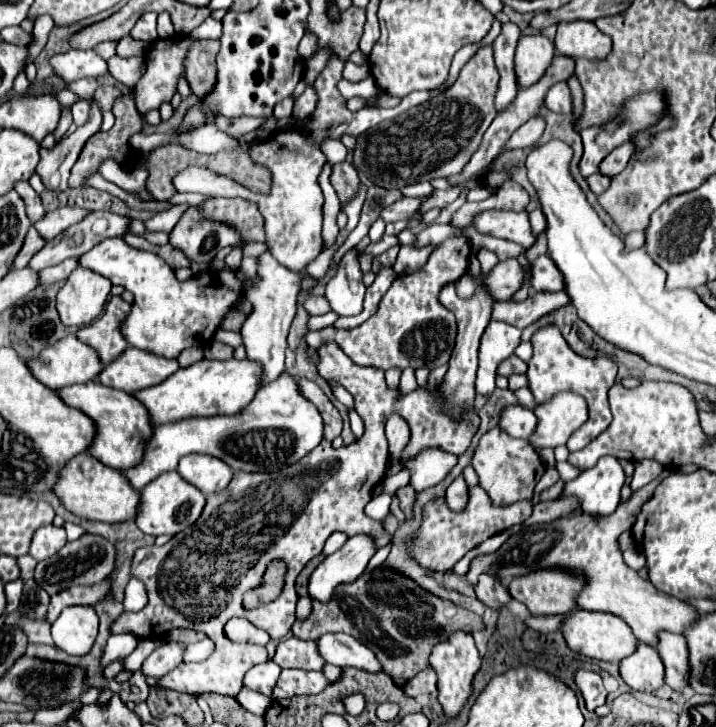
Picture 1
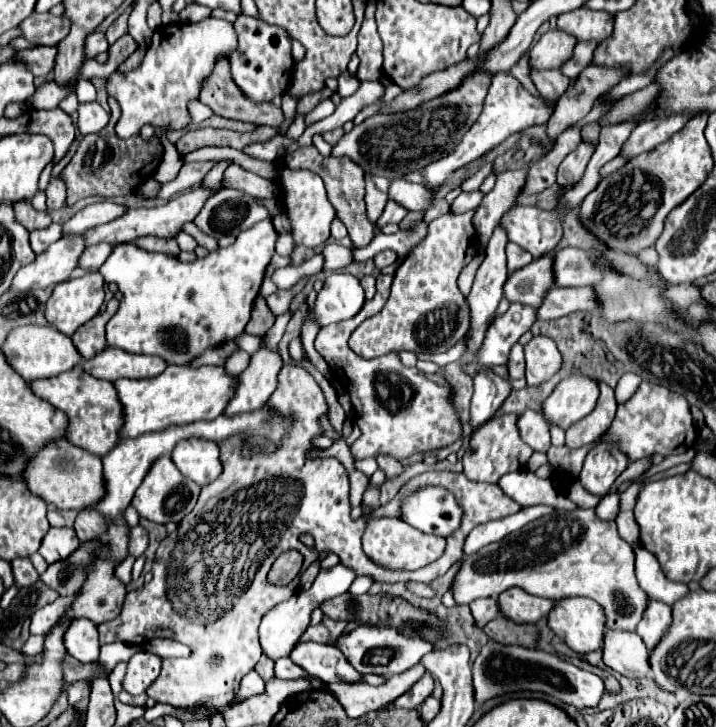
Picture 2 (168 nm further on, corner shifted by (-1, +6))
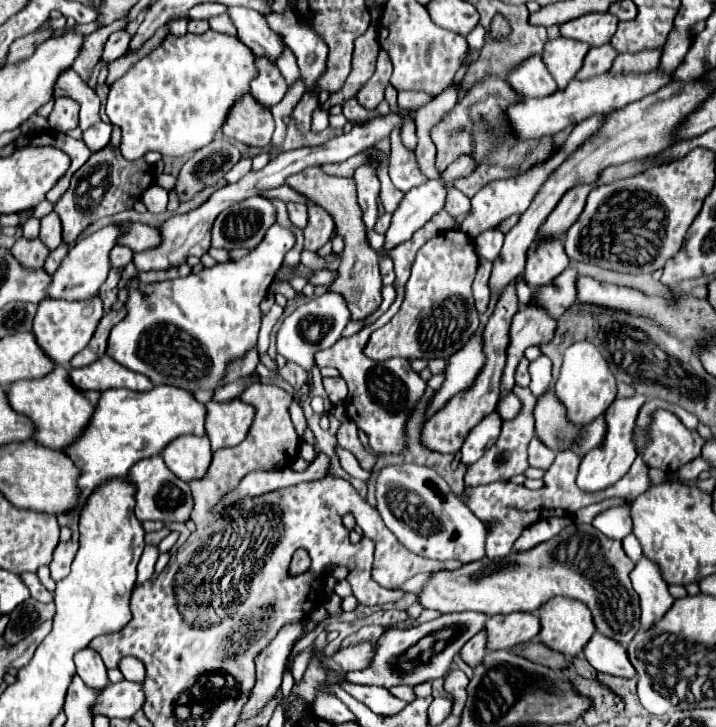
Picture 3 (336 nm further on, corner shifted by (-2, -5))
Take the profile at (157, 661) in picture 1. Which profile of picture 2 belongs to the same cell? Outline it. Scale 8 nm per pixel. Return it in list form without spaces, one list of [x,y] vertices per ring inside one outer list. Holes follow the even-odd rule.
[[[137,652],[131,660],[129,660],[129,670],[125,674],[123,680],[123,688],[131,694],[141,694],[145,692],[151,682],[159,676],[161,672],[161,662],[163,658],[151,652]]]

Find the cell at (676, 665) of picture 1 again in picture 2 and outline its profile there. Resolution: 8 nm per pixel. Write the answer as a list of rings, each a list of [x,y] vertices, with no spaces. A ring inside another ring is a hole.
[[[651,600],[649,608],[645,610],[643,620],[639,622],[639,636],[645,640],[649,652],[653,652],[653,648],[665,638],[669,626],[673,622],[673,614],[671,614],[671,606]]]

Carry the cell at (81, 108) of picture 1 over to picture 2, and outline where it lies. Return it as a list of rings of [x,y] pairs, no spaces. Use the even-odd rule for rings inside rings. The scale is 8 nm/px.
[[[87,102],[87,104],[79,104],[79,132],[81,134],[93,134],[99,132],[109,120],[109,114],[97,104],[97,102]]]

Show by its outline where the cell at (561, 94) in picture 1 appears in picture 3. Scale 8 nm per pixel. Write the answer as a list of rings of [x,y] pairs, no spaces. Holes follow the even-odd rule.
[[[532,55],[532,57],[524,59],[520,65],[516,65],[508,73],[508,83],[524,99],[546,97],[546,95],[552,95],[558,89],[556,81],[548,73],[540,55]]]

